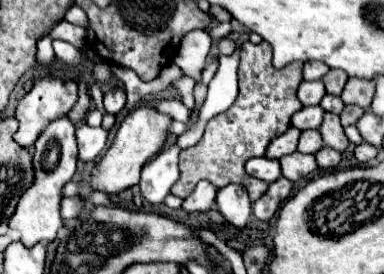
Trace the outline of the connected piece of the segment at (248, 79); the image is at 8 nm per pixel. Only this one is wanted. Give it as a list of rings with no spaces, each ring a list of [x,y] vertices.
[[[250,41],[242,43],[238,83],[240,93],[232,107],[206,123],[204,137],[190,149],[180,151],[180,179],[172,185],[172,195],[186,199],[200,179],[208,179],[216,187],[230,183],[240,183],[248,189],[252,201],[264,195],[268,183],[256,177],[250,177],[244,169],[250,157],[260,157],[266,153],[266,147],[274,137],[280,137],[288,127],[292,115],[302,109],[296,91],[302,83],[302,61],[294,61],[284,69],[274,69],[270,61],[270,45],[266,41],[254,45]]]

